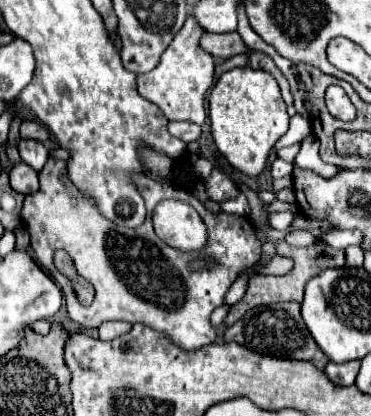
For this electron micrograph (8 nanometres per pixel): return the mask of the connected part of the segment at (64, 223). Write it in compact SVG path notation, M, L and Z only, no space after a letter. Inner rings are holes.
M49 155L49 161L39 171L39 179L39 191L25 195L21 209L21 221L31 235L31 247L37 261L55 279L65 295L65 275L61 275L53 265L55 249L63 249L75 261L79 275L83 275L95 287L95 301L91 307L83 307L77 301L77 295L65 295L69 317L75 323L81 327L99 327L103 321L145 323L157 331L167 333L173 343L183 349L199 349L217 339L217 331L211 327L209 315L215 307L223 305L223 297L239 273L255 265L261 257L261 245L257 245L257 237L249 219L229 213L213 215L189 191L175 185L163 185L143 173L135 173L133 185L137 185L137 191L145 199L147 219L141 227L129 229L115 225L101 215L95 199L79 191L69 181L65 161L53 159L53 155ZM163 199L181 199L197 209L207 225L209 237L201 255L173 249L155 235L151 227L151 213L153 207ZM203 255L213 257L215 265L211 269L191 273L189 261Z

